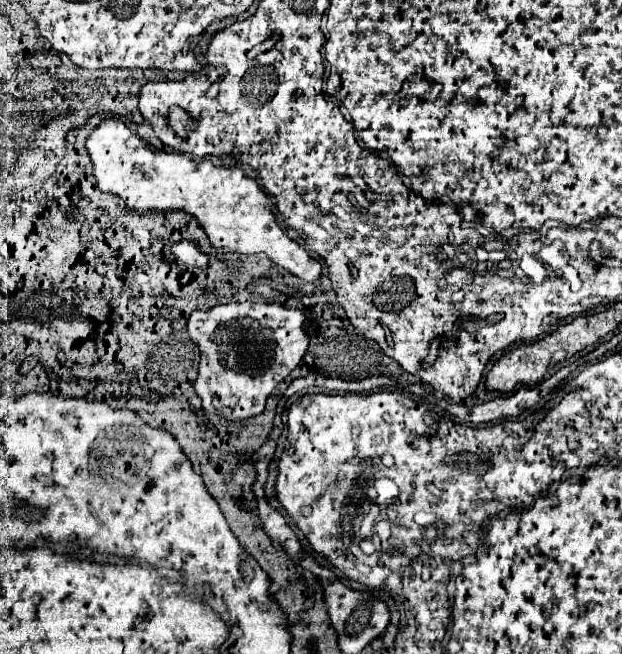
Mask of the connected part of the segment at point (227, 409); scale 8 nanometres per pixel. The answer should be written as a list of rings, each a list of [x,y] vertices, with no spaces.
[[[228,303],[208,311],[194,311],[188,319],[188,333],[200,347],[200,375],[194,381],[194,389],[202,399],[206,413],[216,413],[228,421],[240,421],[264,411],[266,399],[284,381],[292,369],[298,367],[308,349],[308,337],[304,333],[304,313],[298,309],[286,309],[282,303]]]

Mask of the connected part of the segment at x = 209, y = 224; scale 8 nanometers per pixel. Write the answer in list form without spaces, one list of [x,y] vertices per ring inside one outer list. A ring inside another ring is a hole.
[[[104,119],[88,137],[86,149],[94,163],[98,187],[106,193],[118,195],[130,209],[186,211],[196,217],[216,249],[244,255],[266,253],[276,265],[288,269],[302,281],[320,285],[320,263],[296,241],[286,237],[278,227],[272,209],[266,207],[272,205],[272,201],[242,167],[214,167],[208,159],[188,159],[184,155],[156,151],[118,119]]]

